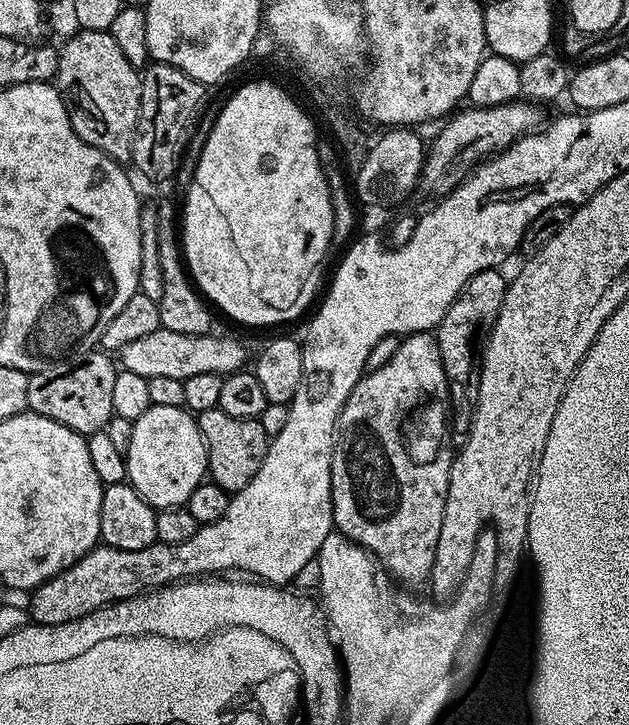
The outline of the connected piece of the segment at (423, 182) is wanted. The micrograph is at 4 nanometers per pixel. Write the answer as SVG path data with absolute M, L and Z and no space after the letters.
M523 98L512 100L502 106L489 108L465 107L443 121L444 129L427 145L424 153L424 168L418 179L419 191L431 198L448 195L455 190L462 177L485 158L504 151L516 140L541 127L541 105Z

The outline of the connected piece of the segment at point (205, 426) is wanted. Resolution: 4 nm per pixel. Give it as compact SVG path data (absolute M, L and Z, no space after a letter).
M214 407L199 413L198 423L208 451L207 475L222 490L230 494L240 494L249 487L254 474L258 474L258 466L262 466L262 458L266 458L270 443L270 432L260 425L259 419L230 418L220 407Z

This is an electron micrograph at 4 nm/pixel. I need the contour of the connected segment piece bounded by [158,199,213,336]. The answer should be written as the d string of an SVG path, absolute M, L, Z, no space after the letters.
M160 200L158 204L158 258L162 262L162 298L158 301L160 306L160 326L166 330L174 330L174 334L194 334L206 336L213 331L212 312L203 295L198 291L197 285L190 279L190 273L182 259L182 240L178 235L178 208L168 200Z

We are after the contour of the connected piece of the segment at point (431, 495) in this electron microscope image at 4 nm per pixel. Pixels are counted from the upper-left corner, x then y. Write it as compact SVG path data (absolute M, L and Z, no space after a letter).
M413 332L401 339L398 350L394 350L394 358L390 358L386 366L378 366L373 372L365 371L360 377L350 398L346 398L336 425L331 523L336 523L333 524L335 531L361 544L404 584L423 585L432 575L454 459L454 444L452 448L448 437L448 392L450 385L435 335Z

